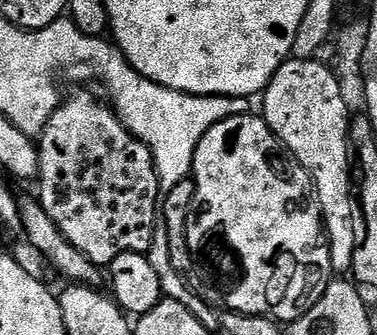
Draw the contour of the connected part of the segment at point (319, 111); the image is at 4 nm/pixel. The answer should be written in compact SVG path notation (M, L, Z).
M291 57L280 65L264 90L262 117L276 133L276 139L312 177L314 197L320 204L320 217L328 232L332 269L337 275L344 276L352 269L358 241L358 218L354 213L354 166L348 144L350 113L340 86L343 86L341 79L337 78L331 65L323 66L320 60Z

